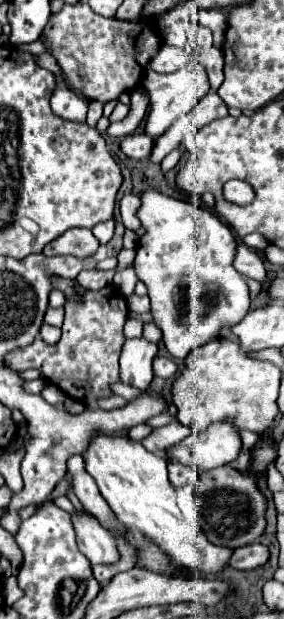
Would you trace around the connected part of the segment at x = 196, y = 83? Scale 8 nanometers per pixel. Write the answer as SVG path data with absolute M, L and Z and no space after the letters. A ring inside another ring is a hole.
M198 62L188 64L172 74L158 74L158 72L146 70L146 74L142 78L142 86L150 92L150 114L146 118L146 134L152 138L162 136L180 114L190 112L196 106L196 102L200 98L204 98L210 90L206 68Z

